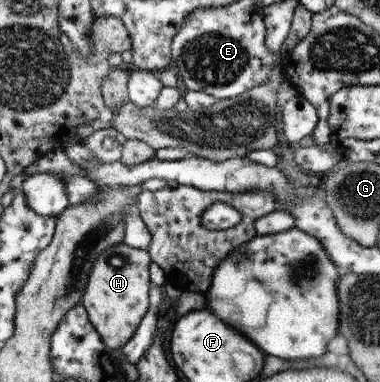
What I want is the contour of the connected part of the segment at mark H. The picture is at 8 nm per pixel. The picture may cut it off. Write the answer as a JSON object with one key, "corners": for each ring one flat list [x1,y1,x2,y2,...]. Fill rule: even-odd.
{"corners":[[122,243,107,247,92,265,81,303,86,308,94,329,100,333,102,343,110,349,123,348,132,339,148,309,148,265,150,257,146,250]]}

